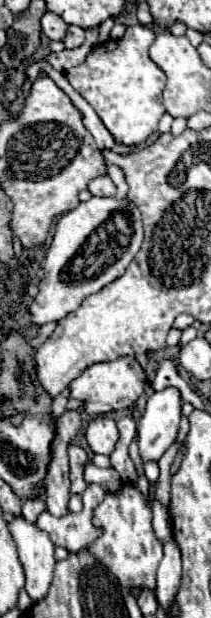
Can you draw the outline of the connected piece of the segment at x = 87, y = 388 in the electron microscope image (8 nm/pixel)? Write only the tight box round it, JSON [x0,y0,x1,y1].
[70,355,148,417]

